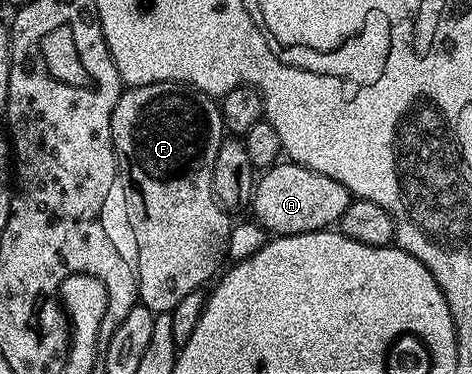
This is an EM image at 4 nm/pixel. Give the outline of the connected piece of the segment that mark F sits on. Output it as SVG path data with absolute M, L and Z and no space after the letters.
M157 81L151 85L136 85L120 95L112 111L112 143L118 169L126 185L130 221L137 234L137 251L141 253L142 276L138 282L138 301L155 315L169 313L193 289L202 289L205 281L223 268L232 224L231 214L214 198L212 167L216 151L224 140L222 111L215 98L180 85L176 81Z

